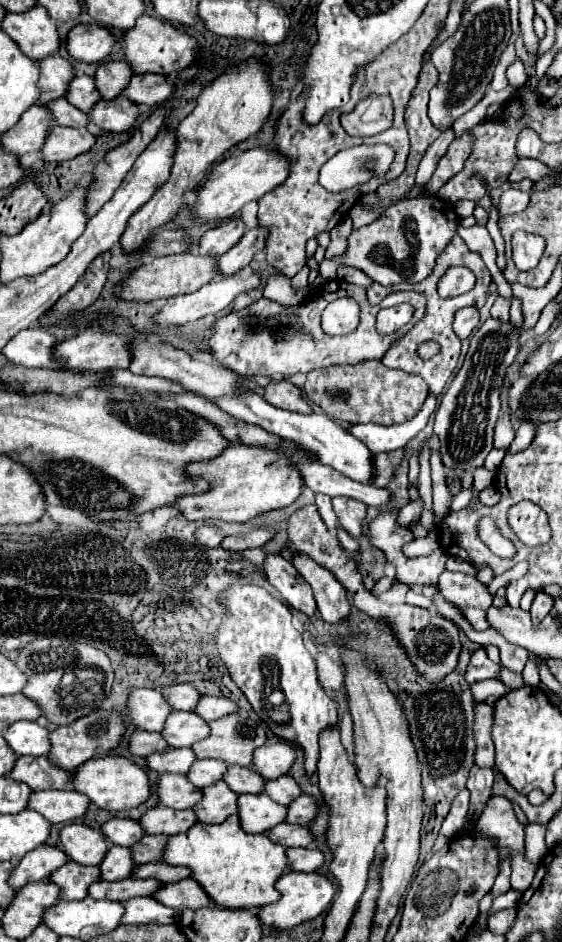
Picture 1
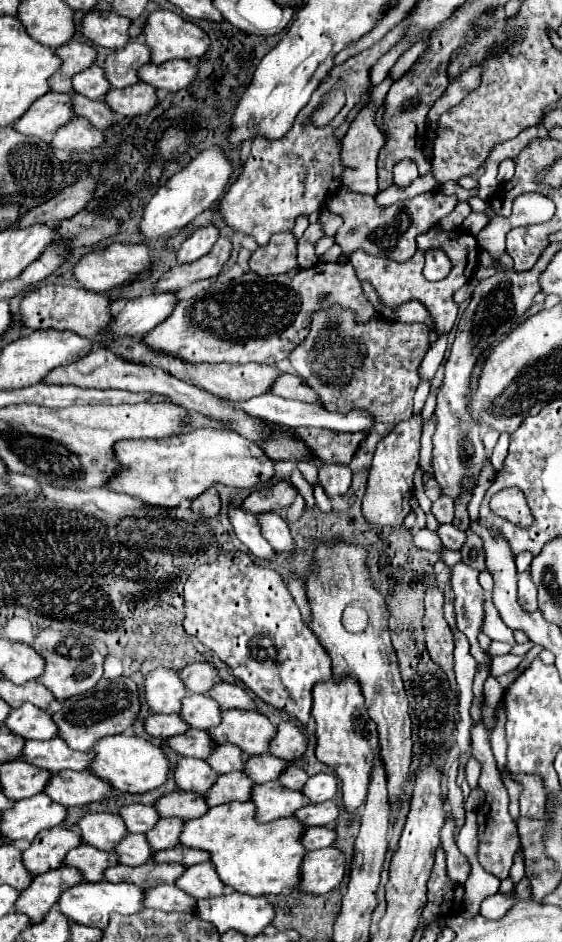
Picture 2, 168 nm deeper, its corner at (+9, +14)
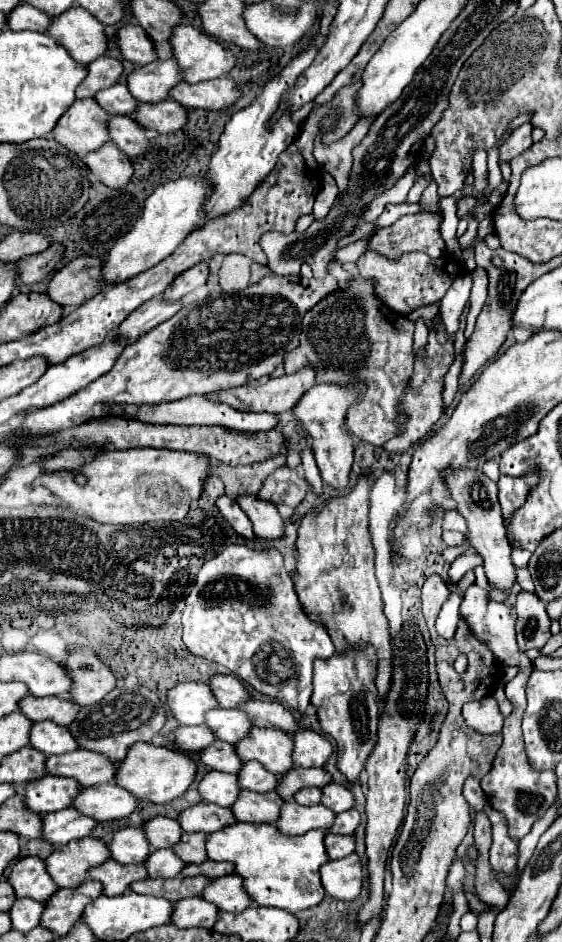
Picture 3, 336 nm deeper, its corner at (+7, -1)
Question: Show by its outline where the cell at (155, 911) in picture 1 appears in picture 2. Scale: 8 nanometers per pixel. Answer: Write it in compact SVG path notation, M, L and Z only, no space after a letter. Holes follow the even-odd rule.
M157 885L145 891L145 905L159 911L193 911L195 897L185 891L179 891L177 885Z

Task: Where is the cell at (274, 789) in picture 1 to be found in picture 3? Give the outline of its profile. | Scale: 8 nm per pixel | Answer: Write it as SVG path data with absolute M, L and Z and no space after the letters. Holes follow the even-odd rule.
M303 788L293 798L295 798L297 804L303 804L303 806L319 804L319 800L321 800L321 788Z

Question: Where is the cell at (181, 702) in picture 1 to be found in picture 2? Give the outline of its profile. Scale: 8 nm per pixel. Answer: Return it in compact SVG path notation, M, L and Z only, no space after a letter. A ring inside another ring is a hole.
M201 661L187 665L181 671L181 679L185 681L191 693L207 693L219 681L219 675L217 675L217 667L211 661Z

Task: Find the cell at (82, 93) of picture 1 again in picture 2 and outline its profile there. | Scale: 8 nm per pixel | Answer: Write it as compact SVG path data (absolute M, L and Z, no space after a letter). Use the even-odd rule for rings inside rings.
M91 65L89 69L73 77L73 89L89 99L103 99L111 89L111 83L107 81L103 67Z

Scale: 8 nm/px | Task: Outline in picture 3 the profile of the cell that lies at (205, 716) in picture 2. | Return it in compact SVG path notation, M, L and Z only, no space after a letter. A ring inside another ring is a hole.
M213 708L205 714L205 724L207 728L223 742L235 744L243 736L247 736L251 722L245 714L239 710L223 710L223 708Z

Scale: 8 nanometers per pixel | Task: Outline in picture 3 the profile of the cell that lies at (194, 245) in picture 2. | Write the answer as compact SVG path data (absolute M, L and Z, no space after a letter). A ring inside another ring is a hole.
M197 262L195 266L187 268L185 272L181 272L171 284L169 288L163 292L165 300L181 300L185 294L193 292L197 286L203 286L207 282L209 276L209 264L207 262Z

